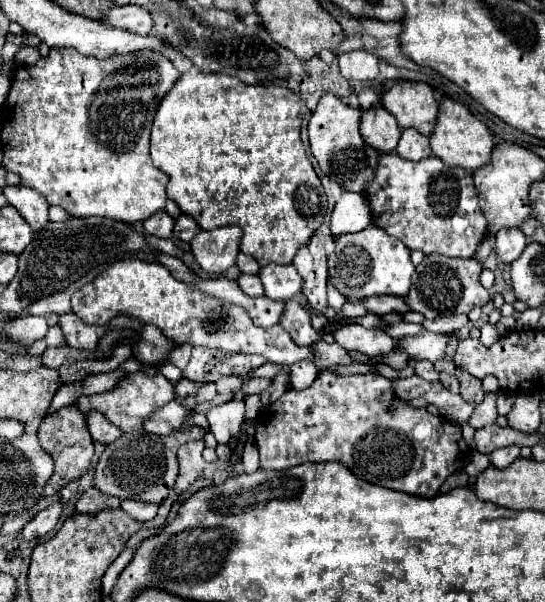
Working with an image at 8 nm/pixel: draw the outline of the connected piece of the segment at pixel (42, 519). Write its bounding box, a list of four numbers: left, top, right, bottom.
[22,503,62,539]

